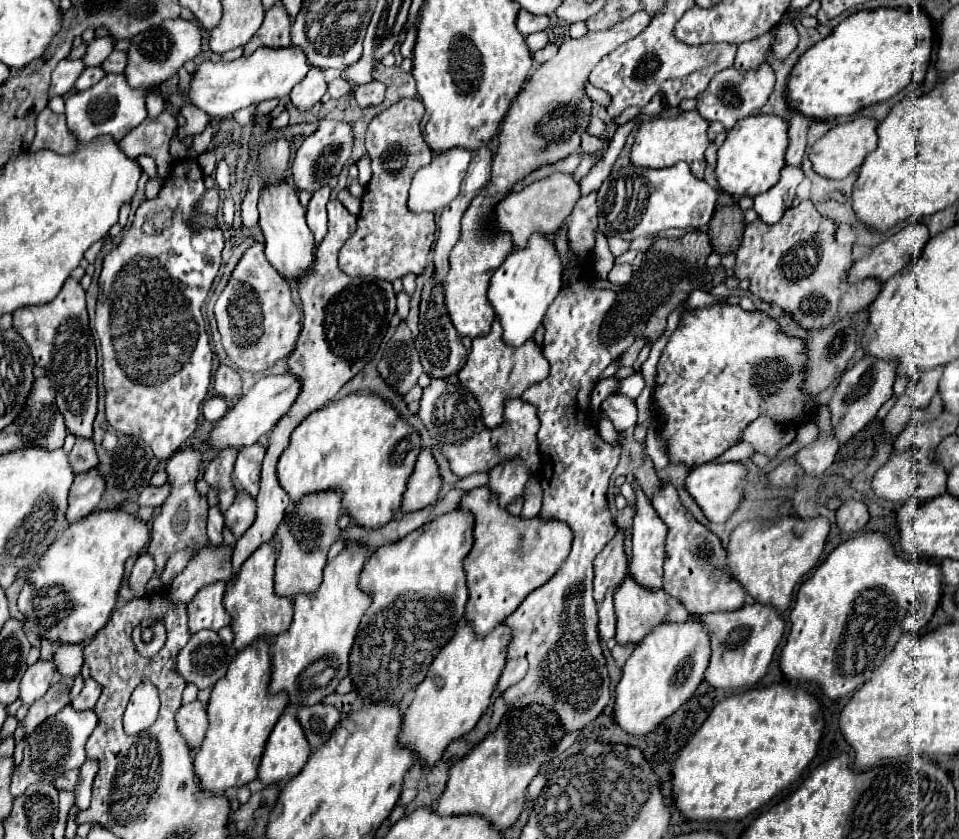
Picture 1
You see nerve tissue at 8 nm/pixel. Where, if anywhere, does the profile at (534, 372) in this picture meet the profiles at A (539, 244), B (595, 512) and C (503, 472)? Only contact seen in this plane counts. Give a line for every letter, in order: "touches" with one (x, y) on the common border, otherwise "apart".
A: touches (504, 340)
B: touches (544, 378)
C: apart

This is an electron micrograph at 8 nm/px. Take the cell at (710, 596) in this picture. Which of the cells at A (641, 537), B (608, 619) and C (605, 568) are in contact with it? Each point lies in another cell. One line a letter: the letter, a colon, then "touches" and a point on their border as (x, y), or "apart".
A: touches (665, 540)
B: apart
C: apart

